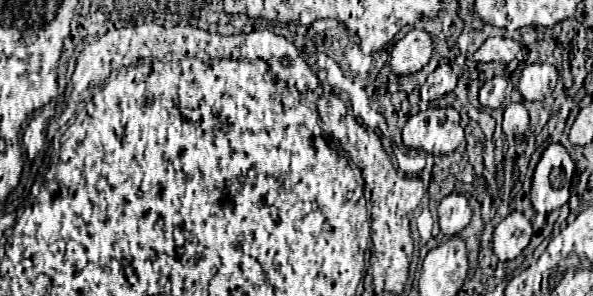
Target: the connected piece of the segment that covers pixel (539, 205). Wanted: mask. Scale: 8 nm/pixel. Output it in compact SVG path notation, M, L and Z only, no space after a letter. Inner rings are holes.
M551 144L533 174L531 202L535 212L549 214L569 200L569 186L575 174L575 164L561 144Z

